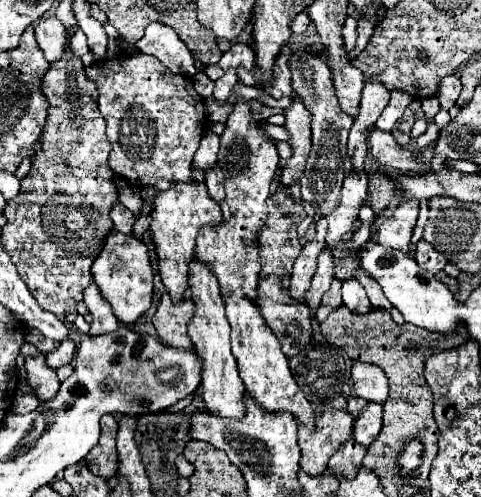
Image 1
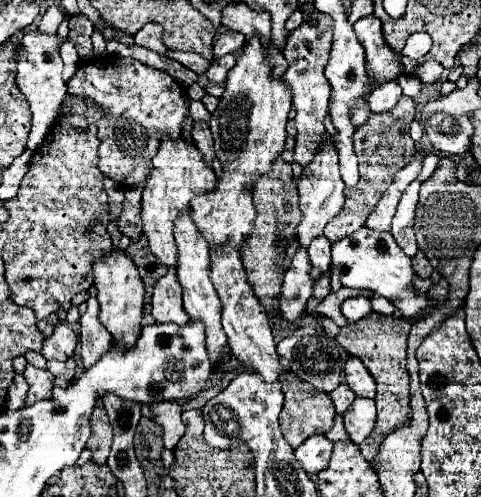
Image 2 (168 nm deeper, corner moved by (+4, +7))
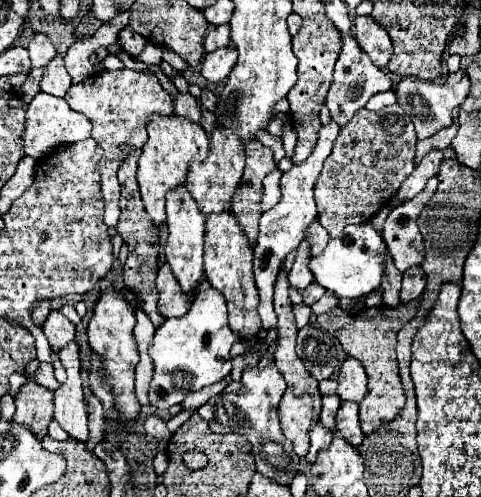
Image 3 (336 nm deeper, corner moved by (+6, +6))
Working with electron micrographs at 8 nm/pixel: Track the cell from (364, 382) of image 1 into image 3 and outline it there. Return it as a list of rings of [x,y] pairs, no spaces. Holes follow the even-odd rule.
[[[346,359],[338,371],[338,397],[342,401],[354,401],[360,403],[366,395],[366,371],[360,365],[360,361]]]

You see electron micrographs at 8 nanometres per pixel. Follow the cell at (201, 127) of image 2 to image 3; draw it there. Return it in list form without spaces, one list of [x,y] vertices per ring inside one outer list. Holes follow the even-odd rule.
[[[178,93],[174,97],[174,113],[180,117],[188,117],[192,121],[200,121],[200,107],[190,93]]]

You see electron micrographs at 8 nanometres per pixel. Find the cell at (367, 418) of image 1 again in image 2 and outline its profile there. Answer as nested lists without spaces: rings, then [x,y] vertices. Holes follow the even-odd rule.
[[[356,398],[350,410],[344,414],[344,426],[354,444],[362,444],[376,422],[376,406],[370,398]]]

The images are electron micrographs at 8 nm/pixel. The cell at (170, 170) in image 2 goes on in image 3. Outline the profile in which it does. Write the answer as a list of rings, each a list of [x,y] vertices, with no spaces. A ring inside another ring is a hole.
[[[158,113],[150,117],[150,123],[146,125],[146,129],[148,129],[148,141],[142,147],[142,155],[138,159],[136,181],[140,185],[142,201],[146,205],[148,215],[160,227],[166,221],[166,209],[164,209],[166,193],[186,181],[192,159],[198,159],[198,161],[206,159],[208,135],[202,129],[202,125],[194,121],[186,121],[186,117],[178,117],[178,115],[162,117]]]

